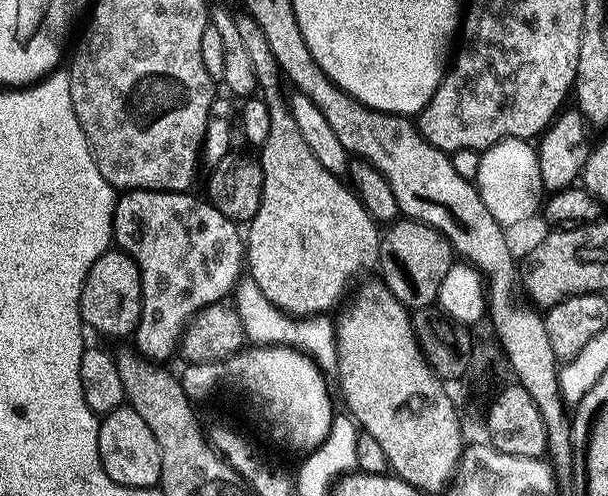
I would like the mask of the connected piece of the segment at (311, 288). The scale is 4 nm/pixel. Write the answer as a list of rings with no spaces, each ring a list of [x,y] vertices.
[[[251,17],[241,18],[238,29],[250,52],[250,58],[254,60],[254,73],[258,73],[260,82],[259,90],[270,105],[272,118],[270,137],[258,155],[265,187],[262,189],[261,208],[246,231],[246,267],[251,282],[262,289],[266,301],[270,301],[285,315],[324,317],[332,313],[328,311],[334,310],[336,306],[339,308],[345,302],[343,299],[348,286],[363,271],[379,264],[382,231],[370,213],[366,213],[362,201],[351,186],[341,176],[330,173],[326,165],[314,157],[310,145],[306,145],[306,137],[302,137],[302,129],[298,129],[298,121],[294,121],[292,116],[289,100],[280,96],[282,72],[270,49],[270,41],[266,41],[266,33],[262,33],[256,20]]]

